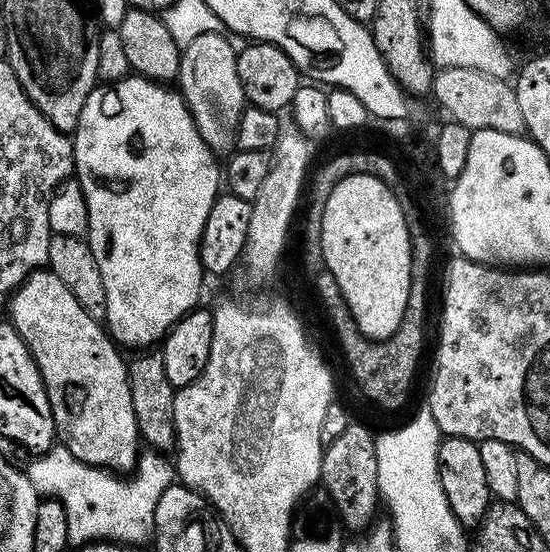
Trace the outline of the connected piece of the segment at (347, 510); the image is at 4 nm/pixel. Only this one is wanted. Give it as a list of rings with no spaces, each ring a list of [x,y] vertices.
[[[349,421],[345,430],[325,444],[323,449],[319,483],[331,494],[330,506],[338,515],[339,522],[351,533],[359,533],[370,527],[376,518],[375,510],[381,507],[376,438],[376,432],[371,432],[365,424]]]

